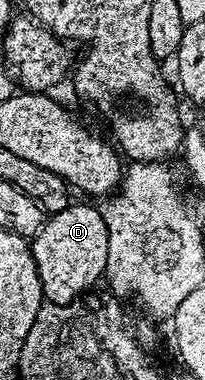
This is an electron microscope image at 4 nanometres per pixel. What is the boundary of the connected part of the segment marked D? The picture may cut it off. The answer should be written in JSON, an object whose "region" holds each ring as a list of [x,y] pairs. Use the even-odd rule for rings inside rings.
{"region":[[[78,202],[71,203],[71,205],[60,212],[53,213],[44,223],[37,235],[31,241],[31,252],[37,266],[37,273],[40,274],[42,294],[47,303],[54,305],[71,304],[79,299],[85,292],[85,288],[90,287],[98,278],[99,280],[105,275],[107,260],[108,260],[108,228],[107,223],[104,222],[102,211],[99,207],[92,207],[88,204],[78,204]]]}

